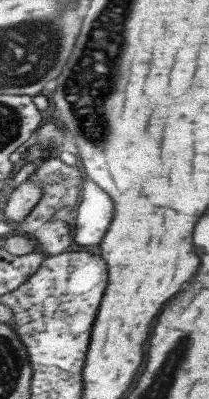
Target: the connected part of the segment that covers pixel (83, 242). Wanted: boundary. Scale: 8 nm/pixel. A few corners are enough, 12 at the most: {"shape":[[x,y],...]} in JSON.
{"shape":[[83,178],[73,236],[77,246],[97,246],[113,204]]}

